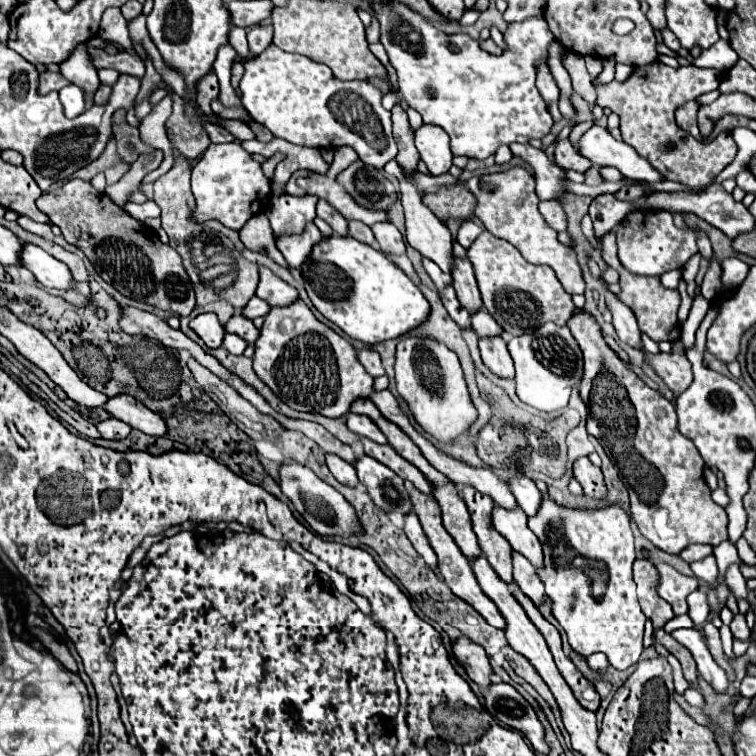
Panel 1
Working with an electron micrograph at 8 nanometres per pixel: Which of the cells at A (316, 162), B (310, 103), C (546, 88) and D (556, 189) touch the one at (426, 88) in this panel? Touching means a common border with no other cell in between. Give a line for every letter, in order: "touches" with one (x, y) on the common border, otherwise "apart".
A: apart
B: touches (383, 106)
C: touches (536, 79)
D: touches (519, 142)

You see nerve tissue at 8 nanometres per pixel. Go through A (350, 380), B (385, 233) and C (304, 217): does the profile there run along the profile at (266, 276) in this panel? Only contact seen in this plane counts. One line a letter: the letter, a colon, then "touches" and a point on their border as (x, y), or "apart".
A: touches (285, 305)
B: apart
C: apart

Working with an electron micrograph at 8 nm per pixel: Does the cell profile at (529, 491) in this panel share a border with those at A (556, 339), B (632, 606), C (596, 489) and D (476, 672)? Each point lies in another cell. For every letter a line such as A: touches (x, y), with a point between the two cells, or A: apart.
A: apart
B: touches (539, 506)
C: apart
D: apart

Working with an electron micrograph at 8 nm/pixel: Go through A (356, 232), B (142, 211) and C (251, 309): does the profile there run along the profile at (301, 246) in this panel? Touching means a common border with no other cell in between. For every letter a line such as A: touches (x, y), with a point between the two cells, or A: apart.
A: apart
B: apart
C: apart

